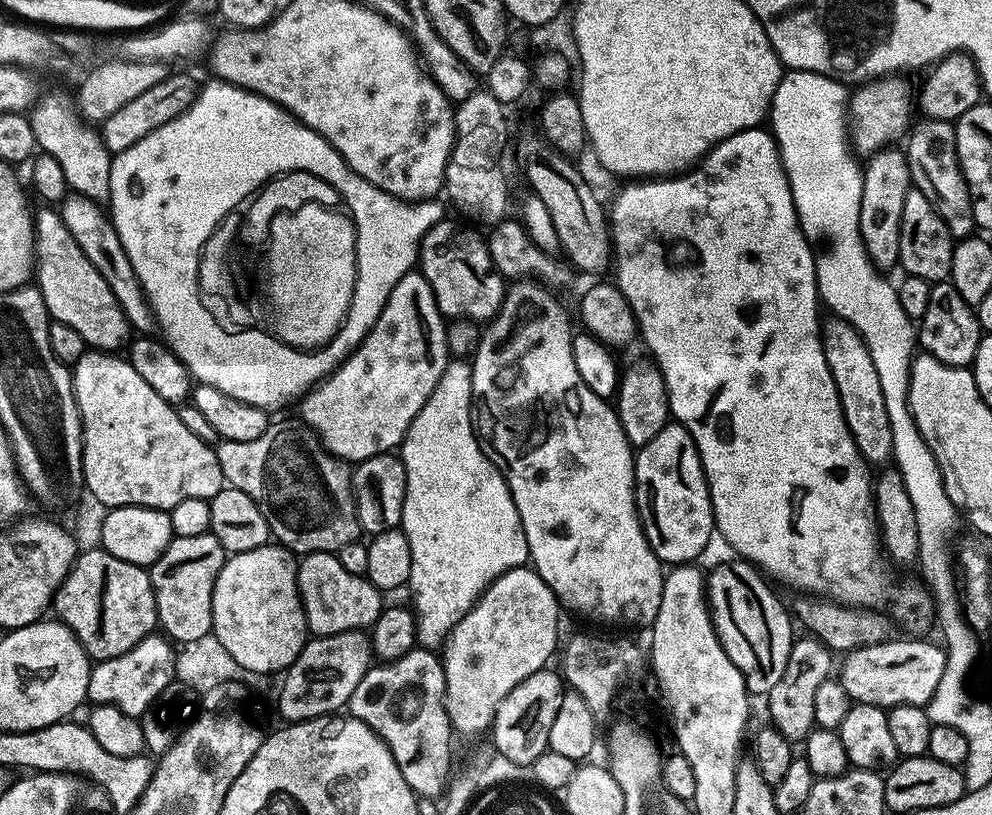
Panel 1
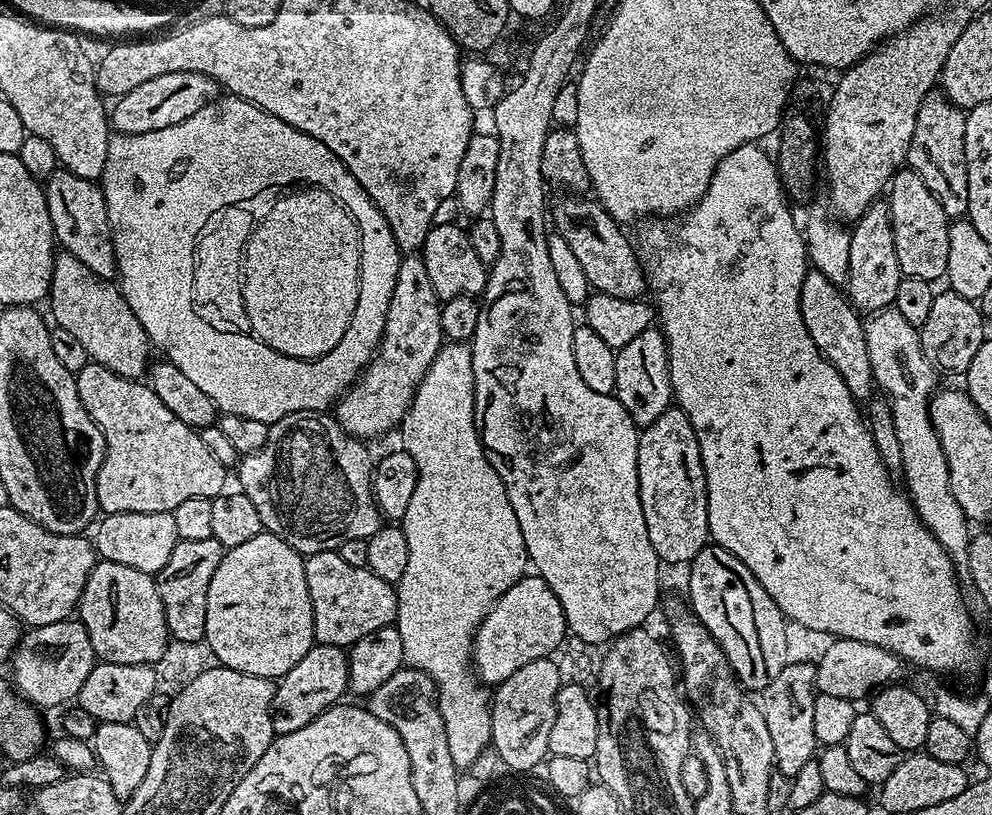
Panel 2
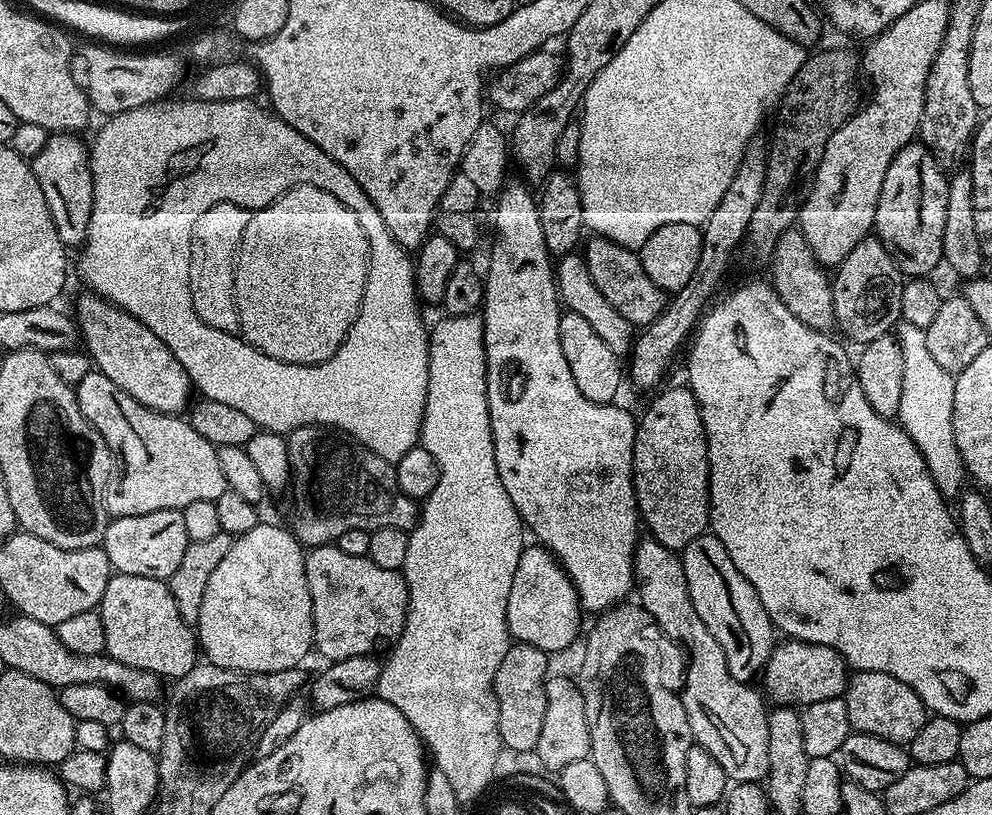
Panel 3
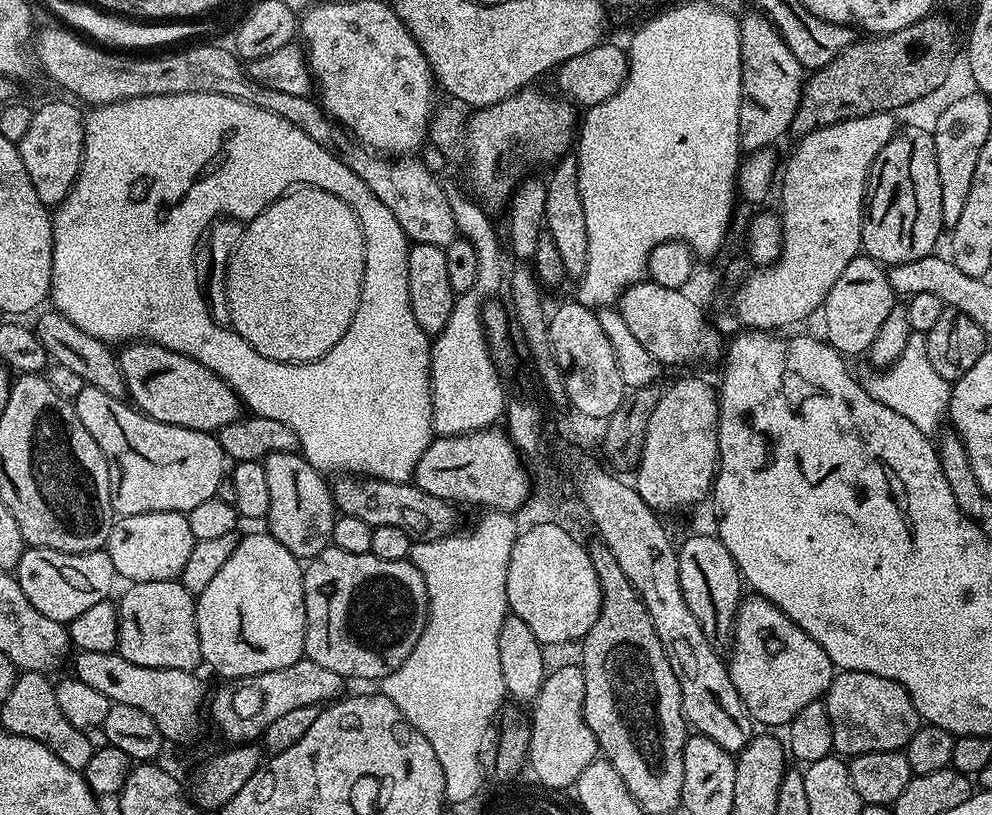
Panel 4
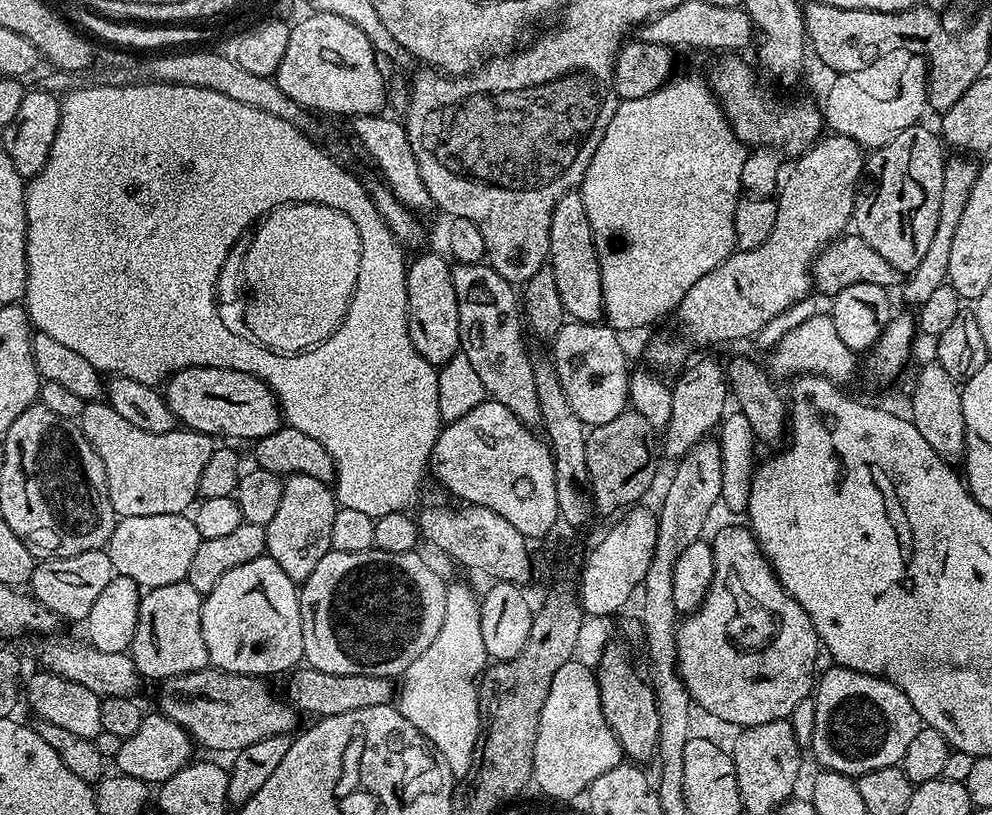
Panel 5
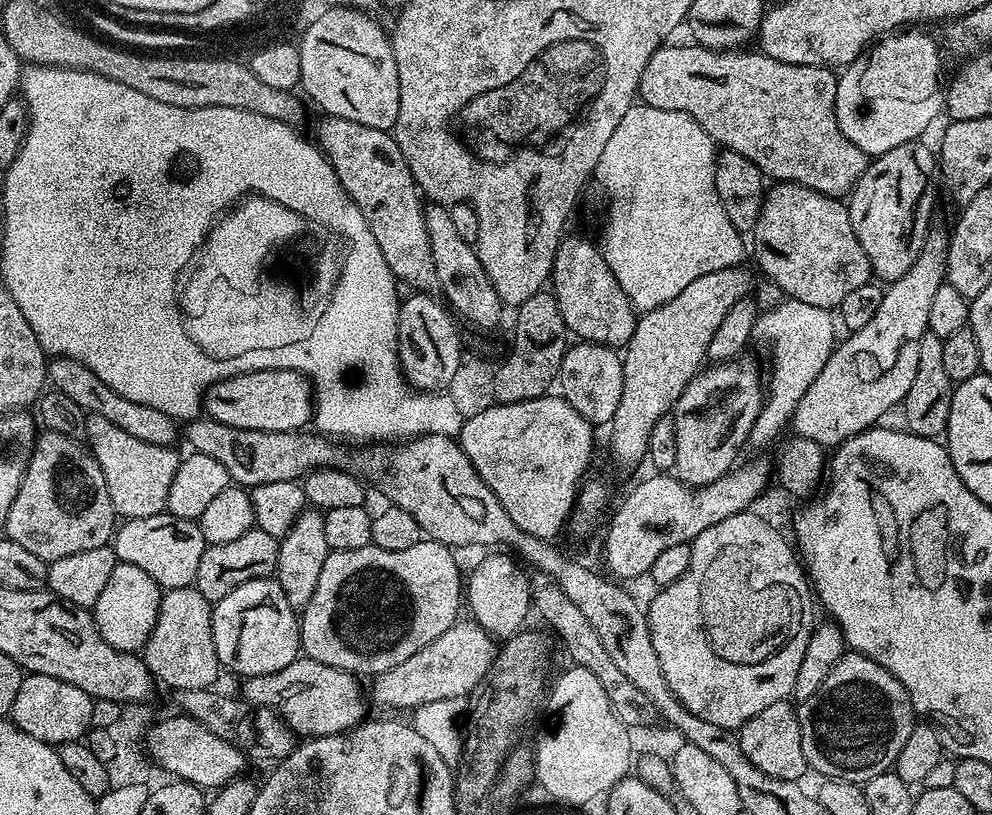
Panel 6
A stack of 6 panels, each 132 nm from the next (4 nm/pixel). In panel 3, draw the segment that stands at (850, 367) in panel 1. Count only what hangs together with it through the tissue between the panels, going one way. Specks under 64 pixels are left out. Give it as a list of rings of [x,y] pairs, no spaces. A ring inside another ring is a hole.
[[[799,227],[787,228],[778,238],[772,251],[770,261],[772,277],[770,283],[778,294],[780,301],[806,326],[819,332],[828,332],[835,325],[834,308],[832,306],[832,281],[829,273],[822,267],[813,255]]]

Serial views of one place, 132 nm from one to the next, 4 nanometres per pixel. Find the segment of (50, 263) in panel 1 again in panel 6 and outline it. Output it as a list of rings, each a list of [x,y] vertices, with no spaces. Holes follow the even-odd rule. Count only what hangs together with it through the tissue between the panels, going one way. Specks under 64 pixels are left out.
[[[263,368],[262,370],[254,370],[253,372],[240,372],[236,376],[226,376],[219,380],[217,384],[211,384],[204,393],[202,408],[211,419],[222,422],[226,426],[238,426],[238,430],[270,430],[271,432],[299,432],[307,429],[314,420],[314,393],[312,390],[312,382],[308,377],[301,374],[293,368]]]

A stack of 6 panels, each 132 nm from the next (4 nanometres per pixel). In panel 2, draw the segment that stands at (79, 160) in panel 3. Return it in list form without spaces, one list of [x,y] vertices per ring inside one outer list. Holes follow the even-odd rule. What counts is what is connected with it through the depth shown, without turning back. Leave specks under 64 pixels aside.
[[[57,170],[44,184],[44,193],[57,245],[67,255],[78,258],[78,262],[85,266],[90,266],[94,274],[98,274],[104,280],[112,280],[117,275],[116,255],[112,245],[104,189],[95,180],[83,180],[69,172]]]

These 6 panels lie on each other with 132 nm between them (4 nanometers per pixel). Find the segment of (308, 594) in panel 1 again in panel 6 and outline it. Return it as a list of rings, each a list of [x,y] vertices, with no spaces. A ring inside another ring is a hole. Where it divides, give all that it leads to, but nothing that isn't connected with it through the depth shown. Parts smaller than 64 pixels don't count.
[[[422,538],[410,550],[382,550],[378,546],[368,544],[362,550],[342,550],[341,552],[329,551],[326,562],[322,562],[322,574],[318,574],[318,586],[314,586],[314,598],[302,610],[300,621],[300,647],[303,655],[310,660],[317,660],[326,666],[334,666],[338,670],[346,670],[357,678],[375,678],[386,670],[394,670],[398,662],[406,662],[422,646],[430,646],[434,638],[438,638],[450,626],[456,623],[462,612],[462,572],[456,565],[457,553],[446,544],[439,544],[436,540]]]

